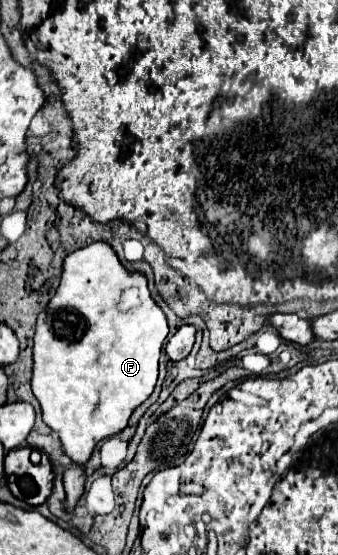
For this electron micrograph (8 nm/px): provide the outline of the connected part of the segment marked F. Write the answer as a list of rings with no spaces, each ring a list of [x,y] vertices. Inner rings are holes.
[[[92,242],[84,248],[78,248],[74,250],[72,254],[66,256],[64,264],[62,264],[62,276],[60,276],[60,284],[56,288],[56,294],[50,298],[50,302],[46,304],[46,308],[38,314],[38,320],[36,320],[36,334],[34,334],[34,374],[32,374],[32,392],[36,396],[36,400],[40,402],[40,408],[42,408],[42,420],[46,426],[52,428],[52,432],[58,432],[60,436],[60,442],[62,442],[62,448],[64,452],[68,454],[68,458],[76,464],[84,464],[94,446],[102,440],[102,438],[108,438],[108,436],[114,436],[118,434],[120,430],[126,428],[128,424],[128,418],[130,414],[134,412],[136,406],[140,406],[154,390],[156,386],[156,378],[158,378],[158,358],[160,358],[160,348],[164,344],[168,336],[168,320],[166,320],[166,314],[164,310],[152,300],[150,296],[150,290],[148,290],[148,280],[142,272],[130,272],[116,256],[114,248],[108,244],[108,242]]]

